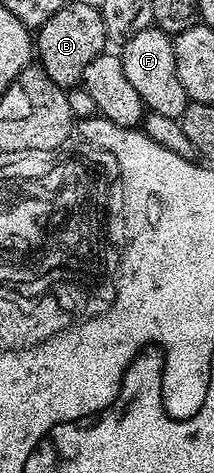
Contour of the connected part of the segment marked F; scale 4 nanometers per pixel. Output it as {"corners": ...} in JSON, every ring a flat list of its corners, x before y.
{"corners":[[151,25,131,36,128,42,123,44,120,60,122,69,126,69,126,78,130,85,134,85,138,97,142,97,149,112,163,113,165,117,180,119,190,100,186,89,182,89,182,81,178,81,173,42,173,36]]}

